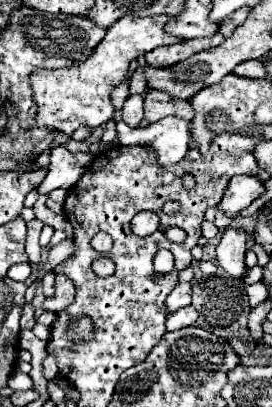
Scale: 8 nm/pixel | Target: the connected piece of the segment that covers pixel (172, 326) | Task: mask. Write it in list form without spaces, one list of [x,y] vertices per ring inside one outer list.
[[[186,306],[186,308],[180,308],[176,310],[174,314],[168,316],[166,320],[166,328],[168,330],[180,330],[180,328],[186,328],[186,326],[192,326],[198,318],[198,312],[194,306]]]

